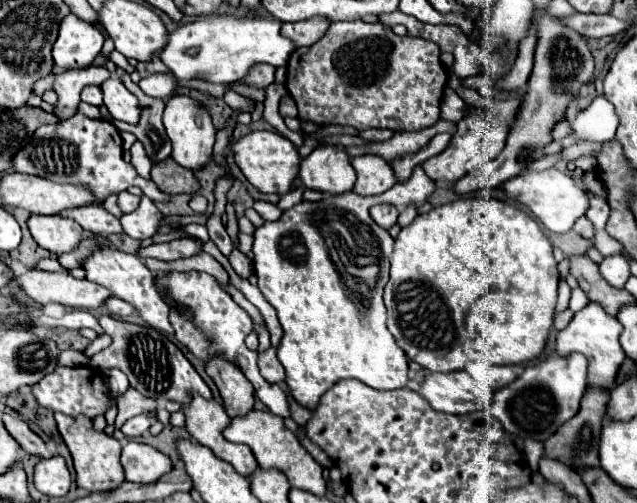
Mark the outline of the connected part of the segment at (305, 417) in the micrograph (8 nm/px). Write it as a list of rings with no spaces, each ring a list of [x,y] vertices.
[[[288,396],[288,402],[290,402],[290,410],[292,410],[292,420],[294,420],[298,426],[308,424],[308,422],[310,422],[312,412],[310,412],[310,410],[306,410],[306,408],[302,408],[300,404],[296,404],[290,396]]]

